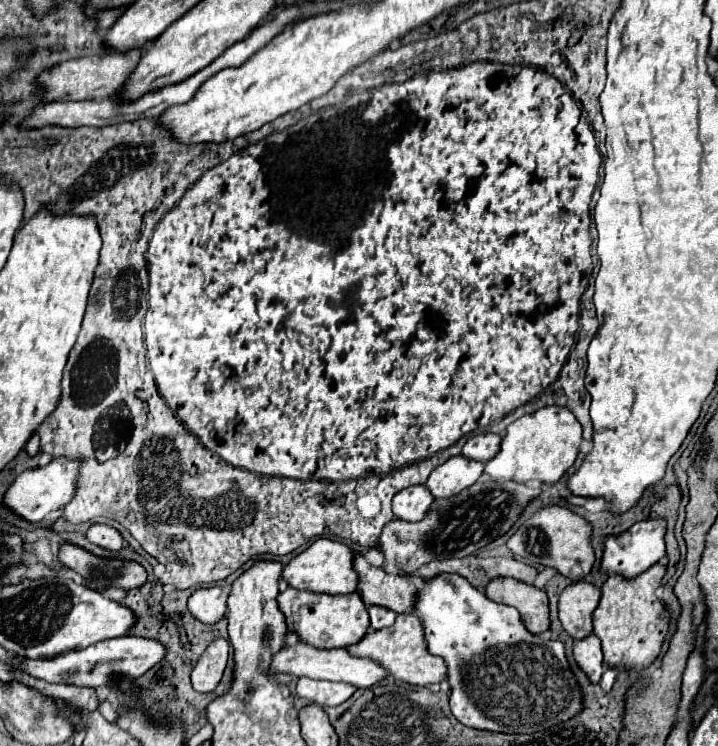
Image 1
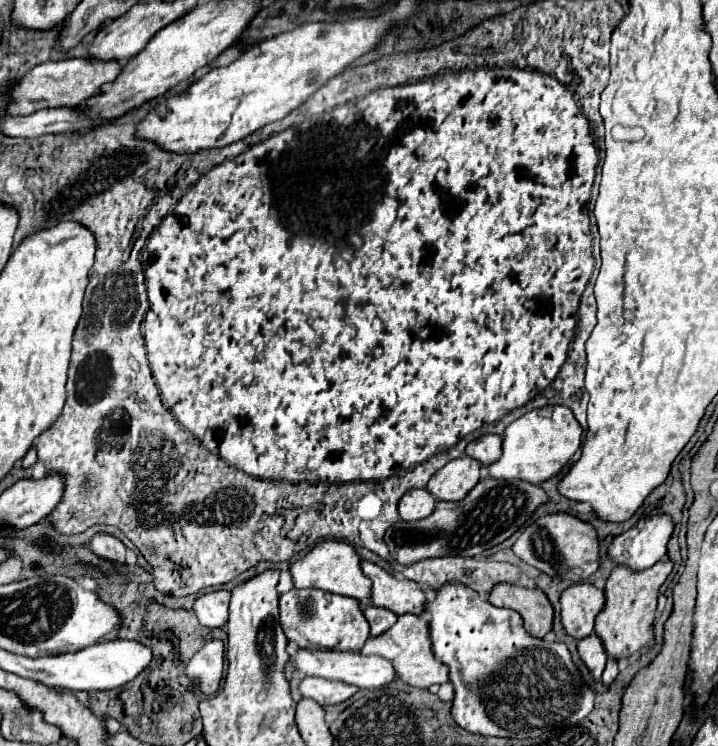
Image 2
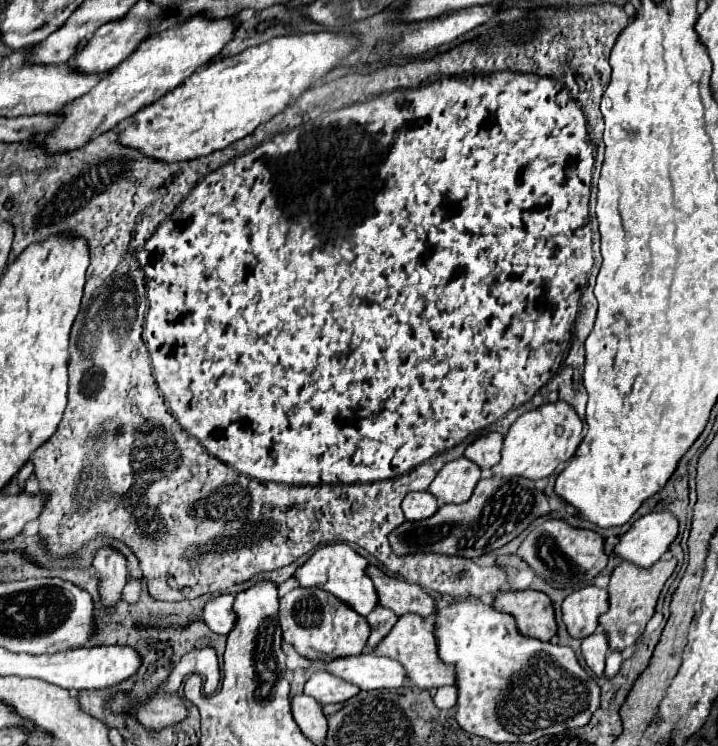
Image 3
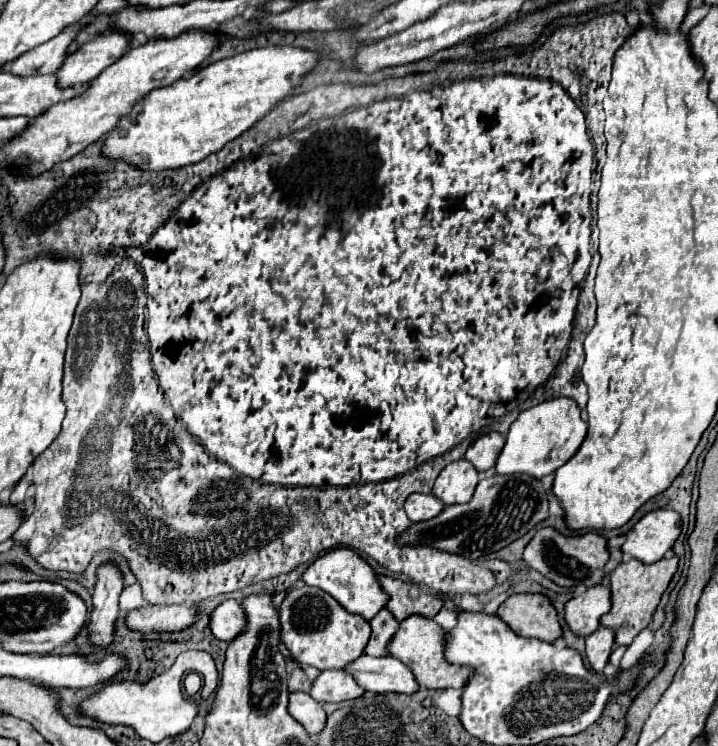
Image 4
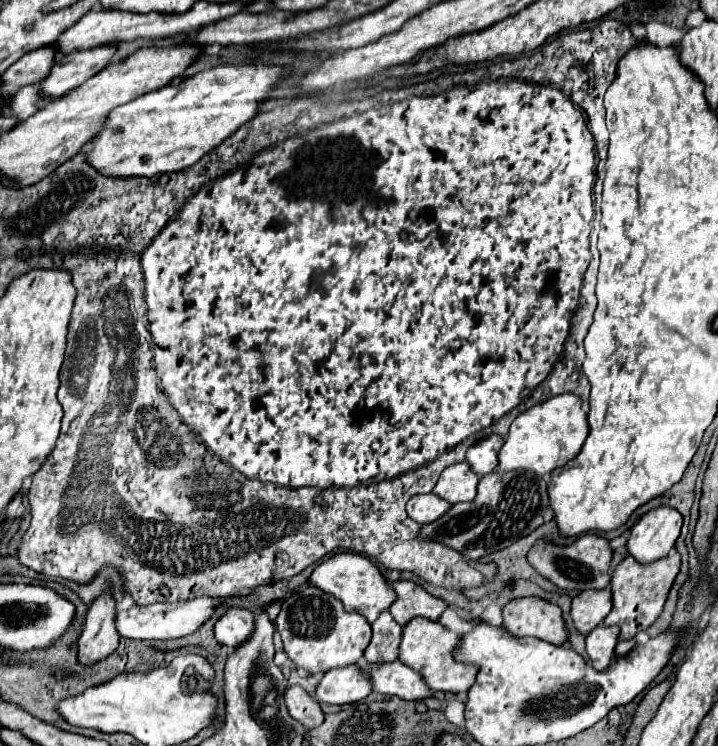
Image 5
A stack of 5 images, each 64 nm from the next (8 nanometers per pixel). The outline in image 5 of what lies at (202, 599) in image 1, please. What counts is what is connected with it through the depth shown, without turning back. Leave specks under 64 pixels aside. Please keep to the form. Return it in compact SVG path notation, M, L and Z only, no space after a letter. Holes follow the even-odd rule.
M228 608L226 614L216 622L216 640L224 646L238 648L248 640L254 630L254 616L244 608Z

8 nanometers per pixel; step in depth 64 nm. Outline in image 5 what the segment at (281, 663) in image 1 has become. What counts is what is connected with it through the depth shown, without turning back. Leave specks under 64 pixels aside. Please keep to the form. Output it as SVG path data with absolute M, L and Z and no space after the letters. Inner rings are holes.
M396 660L396 664L378 664L378 666L362 662L362 668L372 676L374 692L398 696L402 700L426 700L432 696L432 690L426 686L422 674L408 668L400 660Z

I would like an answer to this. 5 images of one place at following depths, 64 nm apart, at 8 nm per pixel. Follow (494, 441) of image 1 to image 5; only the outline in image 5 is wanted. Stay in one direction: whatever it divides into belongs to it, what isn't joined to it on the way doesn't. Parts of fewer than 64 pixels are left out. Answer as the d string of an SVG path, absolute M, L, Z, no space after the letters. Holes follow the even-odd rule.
M488 436L480 442L476 442L468 454L466 454L466 462L470 464L470 468L478 474L484 476L488 472L494 472L498 466L498 452L504 446L504 438L502 436Z

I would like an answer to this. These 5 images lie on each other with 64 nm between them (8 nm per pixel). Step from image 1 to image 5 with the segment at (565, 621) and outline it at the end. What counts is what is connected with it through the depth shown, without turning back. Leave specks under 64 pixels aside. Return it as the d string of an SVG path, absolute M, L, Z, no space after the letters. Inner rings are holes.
M610 588L604 590L586 590L572 598L572 610L570 616L574 620L574 626L580 634L592 632L602 620L608 616L612 608L612 594Z

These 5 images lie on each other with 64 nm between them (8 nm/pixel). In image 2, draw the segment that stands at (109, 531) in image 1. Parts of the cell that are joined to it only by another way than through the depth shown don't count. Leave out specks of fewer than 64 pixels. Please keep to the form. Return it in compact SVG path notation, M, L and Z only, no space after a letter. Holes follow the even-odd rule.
M94 534L90 544L92 544L92 552L98 558L108 560L112 564L124 564L126 562L126 548L118 538L114 538L110 534Z

